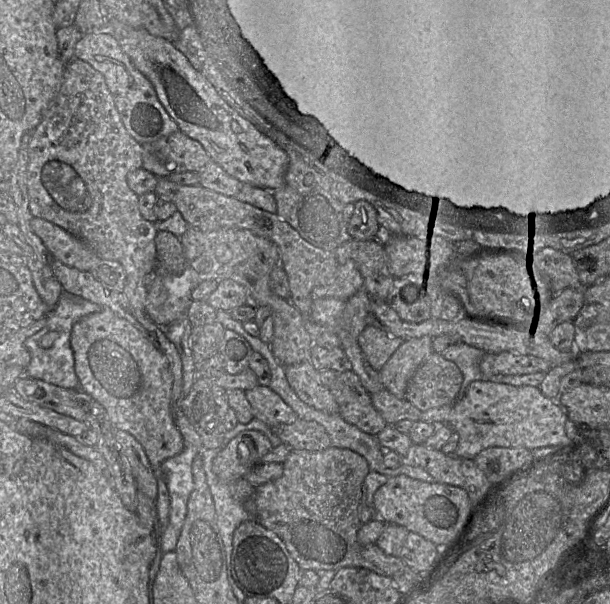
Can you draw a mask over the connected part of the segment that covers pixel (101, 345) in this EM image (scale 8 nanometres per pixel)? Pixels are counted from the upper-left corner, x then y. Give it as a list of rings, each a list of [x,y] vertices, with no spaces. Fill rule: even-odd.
[[[107,308],[86,315],[71,331],[71,346],[81,389],[98,397],[117,425],[134,435],[145,447],[150,460],[166,475],[166,461],[184,450],[186,434],[177,425],[172,401],[174,377],[168,356],[154,340],[127,319]]]

